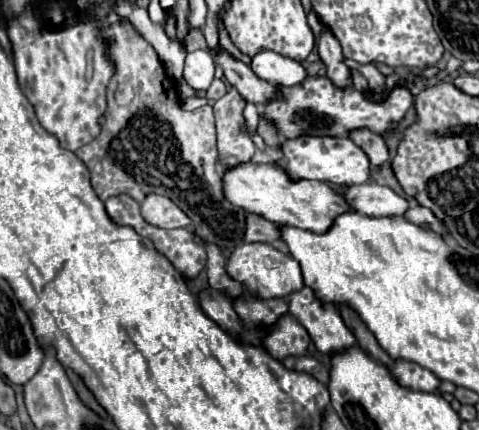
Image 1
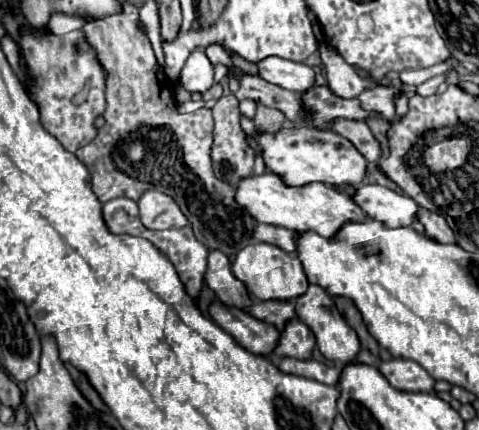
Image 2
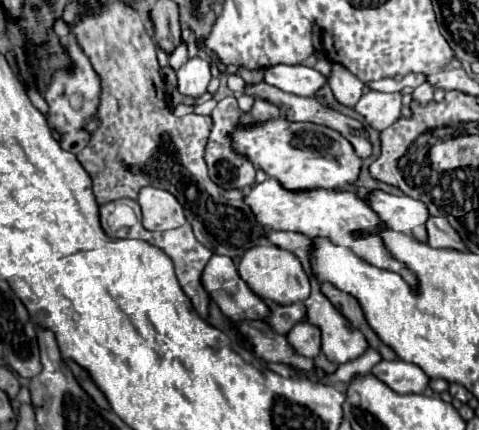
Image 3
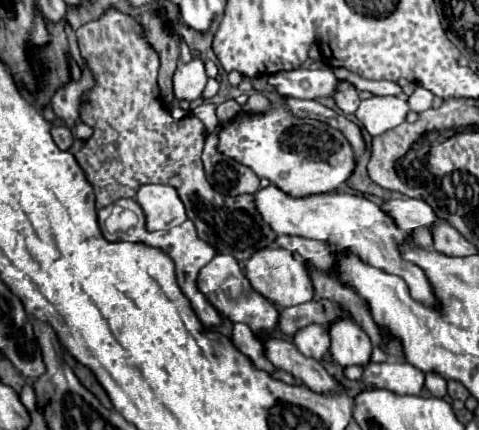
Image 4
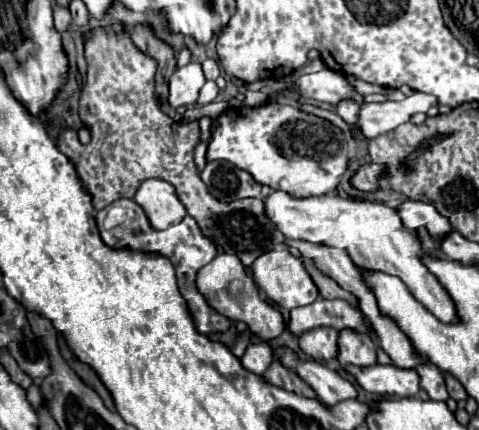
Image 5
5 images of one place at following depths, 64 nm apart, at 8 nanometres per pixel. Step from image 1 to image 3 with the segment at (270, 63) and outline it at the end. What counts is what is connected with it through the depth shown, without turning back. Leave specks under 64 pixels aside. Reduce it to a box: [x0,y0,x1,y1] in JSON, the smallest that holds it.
[264,64,326,96]

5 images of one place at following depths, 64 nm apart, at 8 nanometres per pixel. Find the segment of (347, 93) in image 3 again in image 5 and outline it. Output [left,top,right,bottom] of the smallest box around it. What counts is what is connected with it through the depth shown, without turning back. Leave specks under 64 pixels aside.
[336,98,360,126]

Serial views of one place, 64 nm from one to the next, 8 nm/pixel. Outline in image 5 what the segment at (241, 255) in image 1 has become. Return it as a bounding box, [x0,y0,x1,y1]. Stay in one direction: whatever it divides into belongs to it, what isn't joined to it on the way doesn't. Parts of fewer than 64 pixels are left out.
[252,245,318,308]

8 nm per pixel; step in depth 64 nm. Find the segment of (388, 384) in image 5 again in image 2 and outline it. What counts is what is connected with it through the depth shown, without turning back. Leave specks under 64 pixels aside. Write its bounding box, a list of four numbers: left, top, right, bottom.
[378,360,436,392]

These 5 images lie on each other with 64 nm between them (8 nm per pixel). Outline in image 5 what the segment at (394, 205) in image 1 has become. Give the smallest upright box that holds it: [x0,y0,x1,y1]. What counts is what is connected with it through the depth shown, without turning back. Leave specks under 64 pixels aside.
[396,200,452,236]

